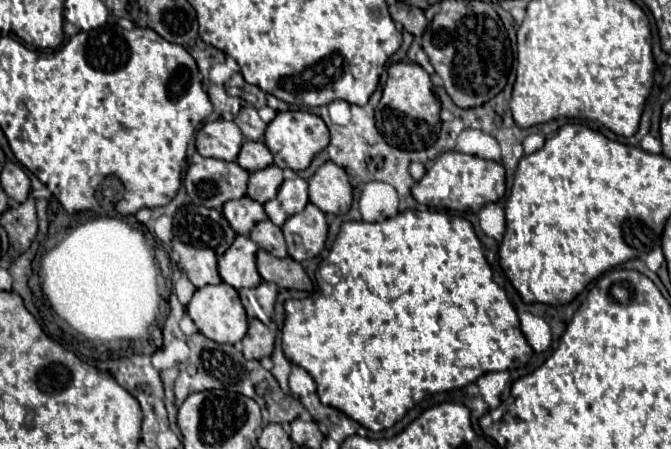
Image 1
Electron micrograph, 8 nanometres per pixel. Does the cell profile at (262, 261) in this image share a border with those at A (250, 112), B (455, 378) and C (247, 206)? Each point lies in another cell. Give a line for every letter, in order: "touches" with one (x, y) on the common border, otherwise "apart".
A: apart
B: touches (314, 284)
C: apart

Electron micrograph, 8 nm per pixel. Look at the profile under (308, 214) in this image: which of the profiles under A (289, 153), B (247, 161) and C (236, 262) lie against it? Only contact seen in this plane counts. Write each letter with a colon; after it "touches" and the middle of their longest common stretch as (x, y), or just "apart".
A: apart
B: apart
C: apart

